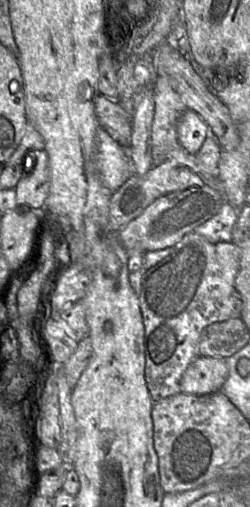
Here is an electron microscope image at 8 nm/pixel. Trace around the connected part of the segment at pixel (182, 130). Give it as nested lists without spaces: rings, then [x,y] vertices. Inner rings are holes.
[[[186,110],[178,120],[178,141],[188,153],[196,155],[209,135],[207,123],[194,111]]]

